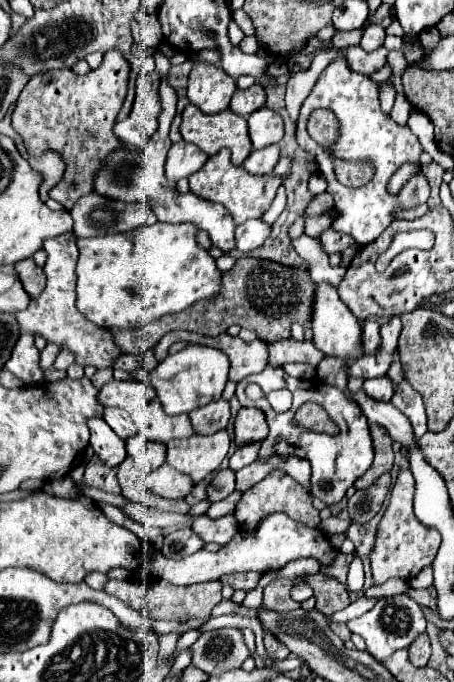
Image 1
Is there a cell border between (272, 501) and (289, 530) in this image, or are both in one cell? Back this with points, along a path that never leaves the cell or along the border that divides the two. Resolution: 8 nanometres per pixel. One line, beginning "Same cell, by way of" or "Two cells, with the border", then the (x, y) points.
Two cells, with the border (256, 528), (259, 521), (263, 520), (263, 517), (276, 512), (285, 513), (285, 515), (294, 519), (297, 523), (302, 523), (307, 527), (317, 528)

